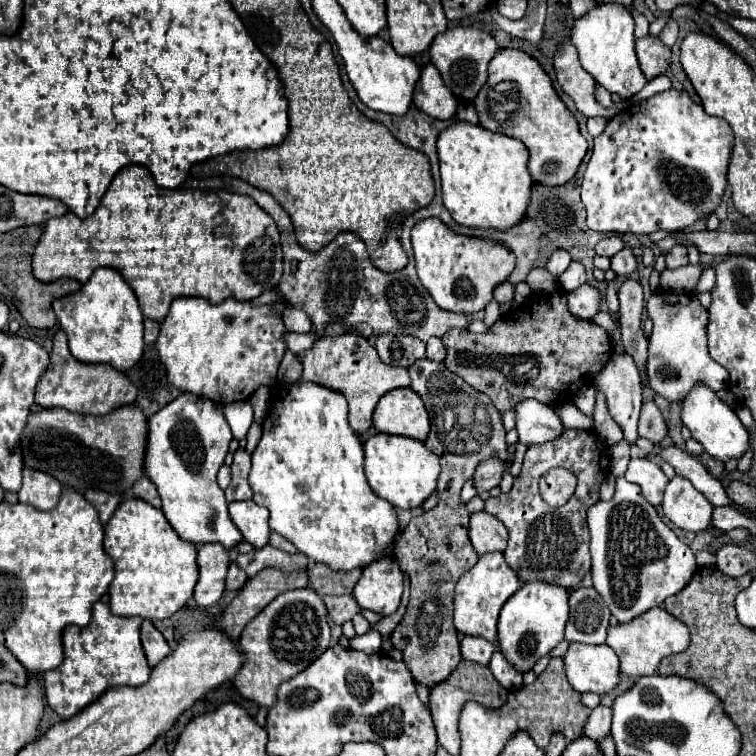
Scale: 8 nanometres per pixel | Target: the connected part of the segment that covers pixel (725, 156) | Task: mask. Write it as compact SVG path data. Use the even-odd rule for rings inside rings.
M668 89L614 115L604 133L594 139L592 157L582 181L582 203L588 211L586 225L604 233L652 233L682 231L696 219L712 213L726 189L726 169L734 147L728 121L708 115L686 91Z

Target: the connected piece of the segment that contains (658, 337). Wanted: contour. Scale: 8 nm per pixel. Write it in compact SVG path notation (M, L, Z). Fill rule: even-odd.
M652 293L646 303L648 317L654 323L654 331L650 335L648 345L648 383L650 387L668 401L682 401L692 389L694 383L706 383L714 391L720 391L728 383L728 371L712 361L708 353L708 311L700 305L694 293Z

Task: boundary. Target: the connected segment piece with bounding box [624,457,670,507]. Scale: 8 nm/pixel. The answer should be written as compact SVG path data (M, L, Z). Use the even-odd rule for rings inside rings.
M648 457L642 459L630 459L628 463L628 471L626 471L626 481L632 481L636 485L640 485L644 497L656 507L662 501L662 493L666 483L670 481L664 471L660 469L658 463L654 463Z

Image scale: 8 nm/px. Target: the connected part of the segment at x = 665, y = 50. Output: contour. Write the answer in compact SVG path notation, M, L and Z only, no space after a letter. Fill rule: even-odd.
M642 37L636 39L636 53L640 61L640 69L646 79L654 79L670 67L670 47L666 47L658 37Z

